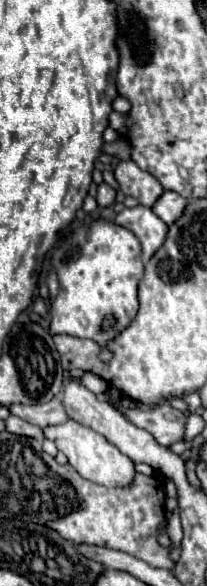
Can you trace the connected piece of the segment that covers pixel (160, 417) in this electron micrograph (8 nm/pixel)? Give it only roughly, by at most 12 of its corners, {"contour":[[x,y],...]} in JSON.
{"contour":[[170,404],[124,410],[164,446],[184,440],[188,416]]}

